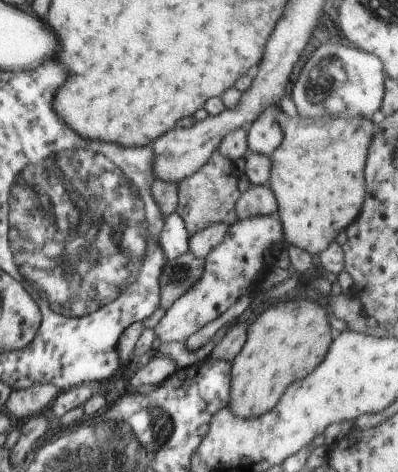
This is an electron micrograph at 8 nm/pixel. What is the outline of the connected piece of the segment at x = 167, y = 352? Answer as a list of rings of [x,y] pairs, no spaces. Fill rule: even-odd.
[[[235,318],[232,322],[227,323],[224,327],[219,329],[215,336],[202,346],[197,352],[189,352],[186,349],[186,344],[184,342],[171,342],[171,343],[161,343],[157,353],[163,355],[164,357],[172,357],[176,362],[177,369],[188,368],[188,366],[193,366],[194,364],[199,364],[210,356],[213,352],[217,342],[221,342],[226,336],[227,332],[239,322],[240,319]]]

